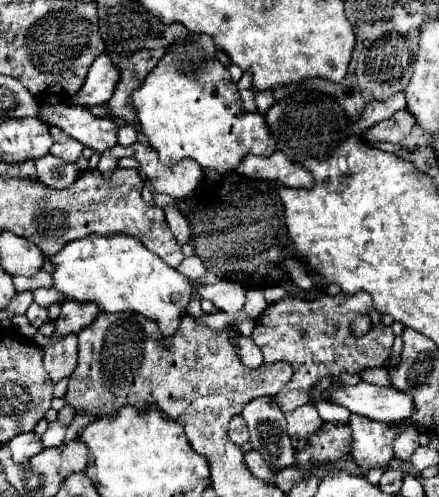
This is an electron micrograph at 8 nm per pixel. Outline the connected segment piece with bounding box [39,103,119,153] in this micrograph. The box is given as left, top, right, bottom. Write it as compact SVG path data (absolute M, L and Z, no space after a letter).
M65 103L59 105L41 105L39 107L39 119L45 125L55 125L67 135L81 141L85 147L91 147L93 151L107 151L117 143L117 125L109 119L93 117L89 111L79 107L69 107Z

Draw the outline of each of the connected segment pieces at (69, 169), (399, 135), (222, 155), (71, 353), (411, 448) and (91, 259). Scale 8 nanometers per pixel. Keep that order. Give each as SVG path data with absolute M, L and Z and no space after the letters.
M55 155L41 157L35 163L37 163L37 177L39 177L39 181L43 181L45 185L49 185L53 189L67 189L67 187L71 187L75 183L77 175L79 175L77 165L63 163Z
M401 109L399 113L395 113L393 117L389 117L387 121L367 129L363 133L363 139L369 143L379 143L379 141L389 141L389 143L401 143L405 137L411 135L411 131L415 129L415 117L411 117L411 113L407 113L405 109Z
M189 33L183 41L171 43L171 47L165 49L165 55L157 67L143 79L141 87L131 93L131 105L135 107L137 123L141 125L149 145L159 153L159 161L165 165L189 157L195 159L201 167L217 169L219 173L231 173L247 153L269 157L275 151L275 139L265 125L265 117L261 113L247 113L243 109L237 83L215 57L215 51L217 47L213 37L203 33Z
M77 335L61 337L57 343L49 343L43 355L43 367L53 383L69 377L77 367Z
M405 429L403 433L397 435L397 439L393 443L395 457L399 457L403 461L409 461L411 453L415 453L417 447L419 447L419 431L415 431L415 429Z
M123 233L87 235L67 243L59 253L47 257L53 263L53 287L67 299L95 301L107 313L135 311L159 323L165 337L173 335L179 325L179 315L187 309L191 283L173 267L163 263L137 237Z

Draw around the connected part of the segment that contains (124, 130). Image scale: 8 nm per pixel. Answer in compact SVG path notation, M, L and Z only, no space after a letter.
M121 127L119 129L119 145L133 145L137 141L137 131L133 127Z

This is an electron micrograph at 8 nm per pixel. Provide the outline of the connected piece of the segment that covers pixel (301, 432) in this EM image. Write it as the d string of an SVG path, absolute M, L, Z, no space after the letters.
M313 405L297 407L295 411L285 413L285 419L287 419L287 433L295 441L309 439L319 429L319 425L323 425L323 421Z

